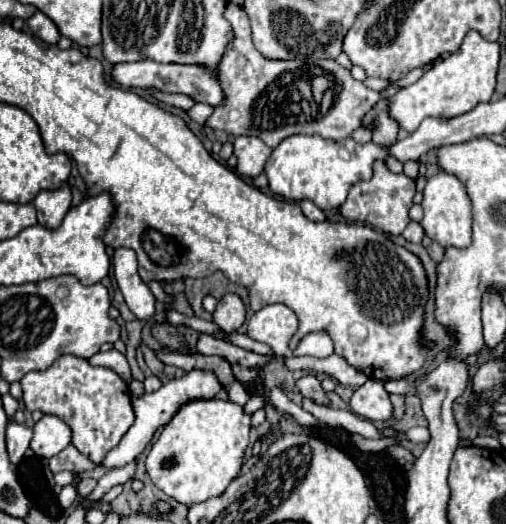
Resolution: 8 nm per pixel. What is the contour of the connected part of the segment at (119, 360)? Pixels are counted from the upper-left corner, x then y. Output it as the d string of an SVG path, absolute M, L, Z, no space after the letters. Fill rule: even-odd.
M110 350L110 352L98 352L94 354L90 360L88 360L92 366L106 366L106 368L112 368L118 376L122 376L122 380L126 380L126 384L132 382L132 374L130 374L130 366L126 362L126 356L116 352L116 350Z

